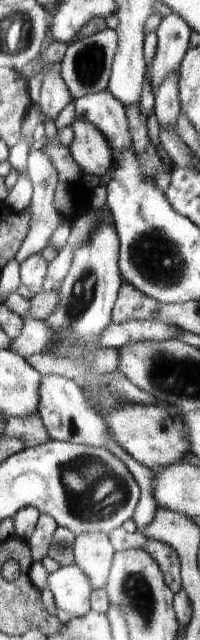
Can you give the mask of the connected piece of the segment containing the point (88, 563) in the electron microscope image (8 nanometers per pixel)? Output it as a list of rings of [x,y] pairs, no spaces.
[[[91,532],[74,537],[74,563],[86,573],[92,589],[104,589],[114,556],[108,534]]]

